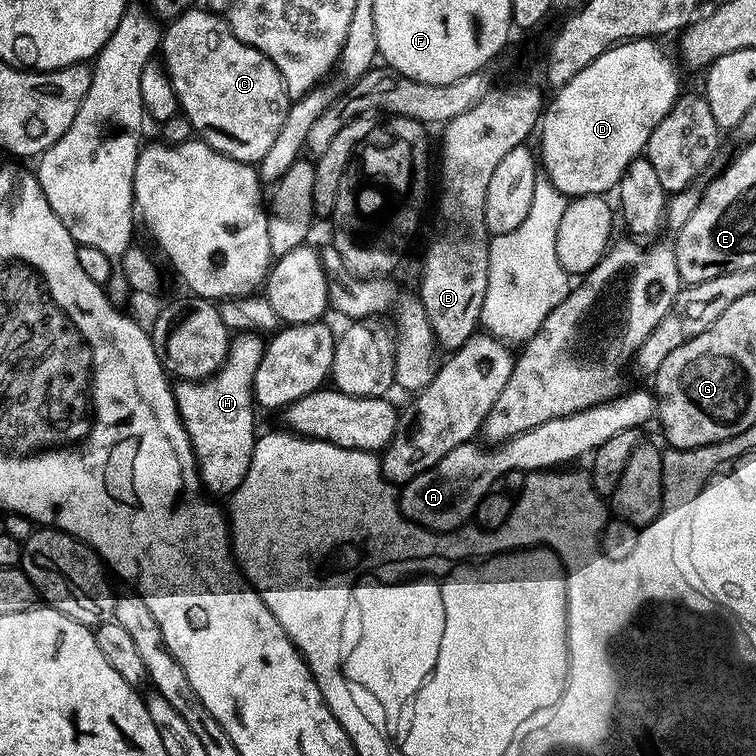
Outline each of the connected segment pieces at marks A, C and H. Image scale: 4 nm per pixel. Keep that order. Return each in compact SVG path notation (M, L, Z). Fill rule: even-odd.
M628 390L617 396L615 400L608 400L604 404L575 412L569 416L554 418L550 422L542 422L542 426L534 426L534 430L526 430L522 434L510 438L504 444L479 448L479 443L469 442L462 446L454 446L454 450L450 450L450 454L446 454L446 458L442 458L437 464L430 466L430 470L418 474L399 489L400 513L413 524L418 524L420 527L434 532L454 532L463 529L467 525L464 523L467 520L469 523L475 517L478 502L482 502L486 493L493 491L499 485L496 483L499 482L500 476L506 475L507 472L540 474L545 470L559 469L556 468L559 464L568 464L571 460L578 459L579 456L587 457L595 452L598 446L602 446L602 442L614 438L614 434L620 433L621 430L643 429L644 423L651 416L653 419L656 415L656 397L651 391L631 392Z
M193 6L163 29L162 63L193 133L238 162L259 165L286 122L292 98L266 54L241 42L223 17L203 10Z
M255 332L235 333L228 346L228 357L225 358L224 365L221 366L219 372L215 372L207 380L181 380L175 385L176 405L180 411L182 426L186 426L186 434L190 438L192 449L196 455L201 485L213 497L231 497L232 493L242 486L242 482L246 478L246 470L250 470L250 458L254 454L258 435L258 429L256 429L257 409L254 407L252 383L254 374L258 374L258 362L262 362L265 343L265 337Z

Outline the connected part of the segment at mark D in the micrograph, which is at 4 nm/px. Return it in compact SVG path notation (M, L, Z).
M652 38L625 40L622 44L615 44L613 48L606 50L606 54L594 58L590 66L578 70L578 74L574 74L570 82L555 89L556 97L547 101L538 125L538 160L543 175L544 172L548 175L545 176L547 183L553 184L564 196L573 198L611 193L620 183L622 174L626 174L626 166L641 159L654 126L658 126L658 122L662 122L662 118L670 114L674 102L682 94L681 69L675 59L672 61L668 57L667 50L660 44L663 43Z

